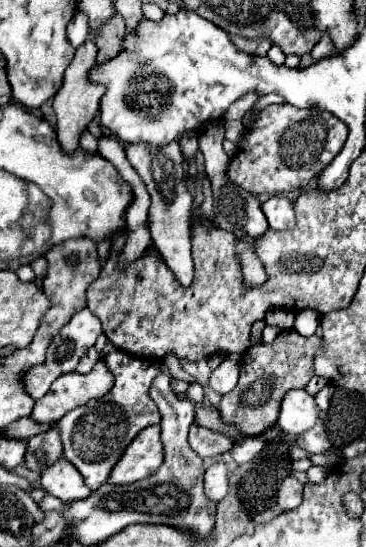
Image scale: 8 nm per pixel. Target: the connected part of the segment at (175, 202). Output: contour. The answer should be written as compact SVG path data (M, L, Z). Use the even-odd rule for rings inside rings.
M169 142L165 146L153 146L153 144L127 144L125 148L127 158L131 166L139 172L143 178L149 194L151 194L151 210L149 210L149 220L151 220L151 238L157 250L163 254L165 264L173 270L173 274L179 278L181 286L191 286L195 266L193 266L193 256L191 256L191 204L193 196L189 194L185 180L183 180L183 164L185 158L181 154L179 142Z

